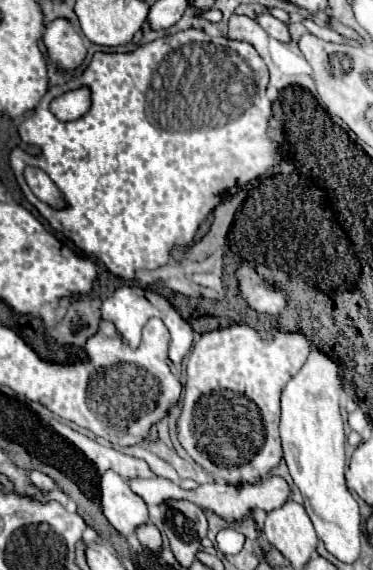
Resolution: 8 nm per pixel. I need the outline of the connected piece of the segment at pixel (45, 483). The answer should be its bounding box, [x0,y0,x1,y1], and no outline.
[29,470,55,490]

